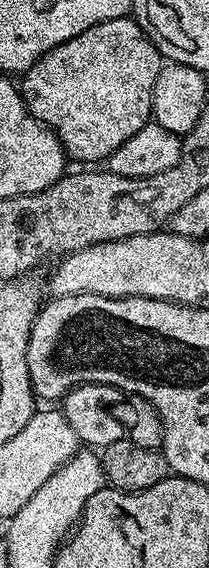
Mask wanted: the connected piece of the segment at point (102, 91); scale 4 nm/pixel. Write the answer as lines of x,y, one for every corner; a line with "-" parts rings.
131,16
110,19
82,31
82,35
74,35
74,39
44,53
28,68
22,77
24,106
56,134
71,160
73,157
76,161
104,163
134,131
142,131
142,127
149,124
154,83
158,83
161,68
160,52

